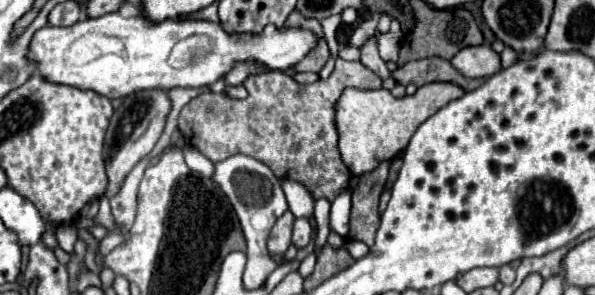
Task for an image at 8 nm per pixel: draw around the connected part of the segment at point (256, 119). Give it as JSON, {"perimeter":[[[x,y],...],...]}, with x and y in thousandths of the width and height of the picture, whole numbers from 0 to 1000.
{"perimeter":[[[565,200],[565,227],[551,268],[534,268],[521,288],[501,281],[494,261],[467,241],[454,247],[437,247],[437,254],[420,254],[420,322],[407,342],[383,336],[370,315],[339,315],[329,336],[323,336],[303,383],[299,403],[299,437],[303,451],[316,471],[323,498],[329,498],[343,532],[356,546],[356,532],[387,532],[393,519],[420,525],[444,559],[450,559],[467,607],[494,607],[518,634],[524,675],[551,675],[555,688],[575,654],[575,647],[592,647],[592,580],[575,553],[565,478],[565,424],[561,424],[561,356],[571,329],[571,315],[582,295],[598,295],[598,302],[639,302],[642,268],[615,234],[605,207],[578,207]]]}

